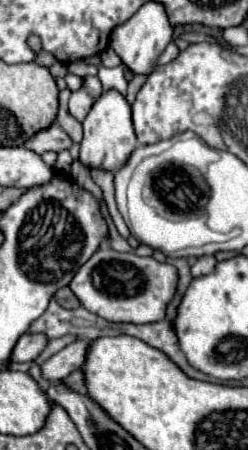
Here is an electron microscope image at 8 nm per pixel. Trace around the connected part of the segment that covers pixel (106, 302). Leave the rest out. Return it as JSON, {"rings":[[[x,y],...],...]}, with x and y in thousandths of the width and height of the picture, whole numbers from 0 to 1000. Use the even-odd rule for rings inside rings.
{"rings":[[[403,549],[298,611],[282,642],[323,664],[331,682],[460,718],[629,718],[669,704],[677,673],[718,638],[718,602],[685,584],[645,584],[621,571],[556,571],[540,562],[476,562],[444,549]]]}

